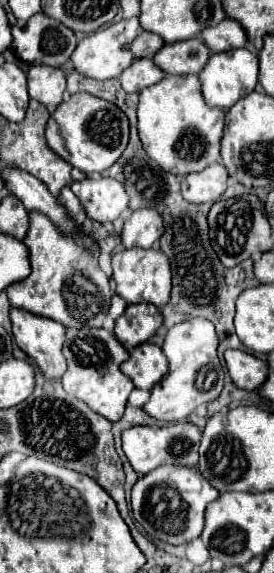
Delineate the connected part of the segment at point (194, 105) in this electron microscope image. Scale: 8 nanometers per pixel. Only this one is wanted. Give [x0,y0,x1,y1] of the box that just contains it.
[137,76,225,176]

